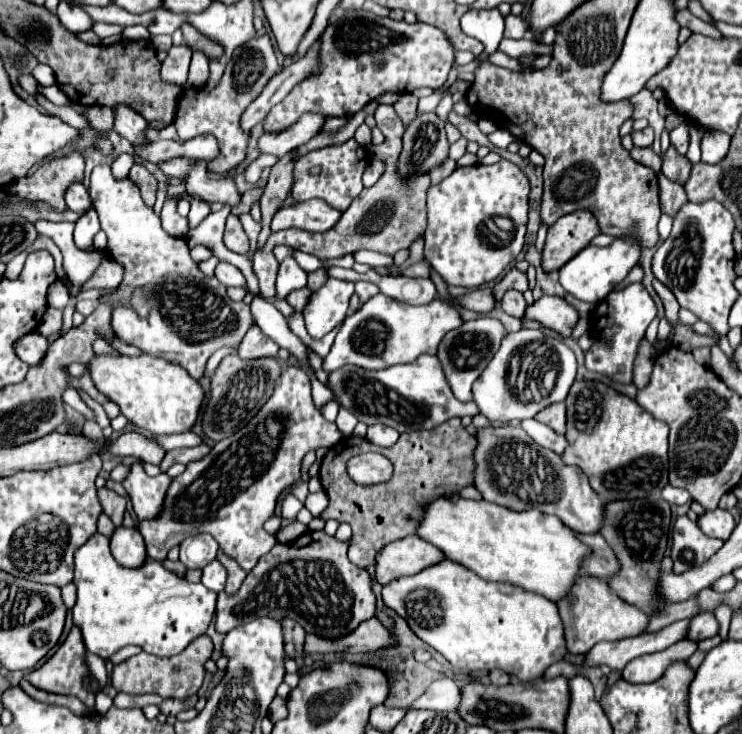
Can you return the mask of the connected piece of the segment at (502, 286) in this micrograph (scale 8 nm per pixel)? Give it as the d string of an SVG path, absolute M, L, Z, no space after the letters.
M512 267L506 273L506 277L500 283L494 285L494 293L496 293L496 301L498 303L500 303L500 297L504 295L504 291L508 291L508 289L518 289L518 291L524 293L528 289L528 275L524 271L520 271L520 269Z

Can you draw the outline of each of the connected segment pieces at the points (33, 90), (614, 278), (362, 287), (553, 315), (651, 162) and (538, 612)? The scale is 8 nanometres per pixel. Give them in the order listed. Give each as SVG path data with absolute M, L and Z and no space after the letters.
M20 75L20 85L22 85L30 95L40 95L40 83L36 81L34 75Z
M614 241L608 247L588 245L558 271L560 283L576 299L586 303L598 303L628 275L628 271L638 263L638 259L640 259L640 247L630 245L626 241Z
M358 281L356 283L356 295L360 297L360 301L368 301L376 293L378 293L378 287L374 283L366 283L366 281Z
M542 295L538 301L526 307L522 321L538 321L562 337L570 337L572 327L578 321L578 313L562 297Z
M634 147L634 149L630 151L630 155L632 155L636 161L640 161L642 165L648 165L650 169L654 169L656 173L660 171L662 159L660 159L650 147Z
M444 559L418 575L400 577L388 583L382 589L384 603L394 609L410 629L432 649L444 655L454 669L472 673L472 671L492 671L502 669L508 675L514 675L520 681L534 681L544 675L544 671L568 655L564 625L558 613L556 603L536 597L536 593L524 593L514 585L490 583L480 579L476 573L464 569L460 563Z

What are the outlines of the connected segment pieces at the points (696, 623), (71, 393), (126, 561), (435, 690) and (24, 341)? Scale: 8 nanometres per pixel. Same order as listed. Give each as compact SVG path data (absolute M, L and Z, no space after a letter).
M706 611L706 613L700 613L696 617L692 617L690 621L690 627L688 627L688 637L690 641L702 641L702 639L708 639L708 637L714 637L718 633L718 621L714 617L714 613Z
M68 387L63 394L63 401L70 407L80 412L87 420L94 421L93 411L86 405L86 403L79 396L77 390L72 387Z
M118 527L114 531L114 535L110 537L110 547L112 547L114 559L122 567L138 569L146 563L146 545L144 545L144 539L140 537L138 529Z
M438 679L412 707L436 709L436 711L458 711L460 703L462 703L462 693L458 683L452 679Z
M30 333L30 335L24 335L20 341L16 341L14 349L16 349L16 355L28 363L28 365L38 365L40 363L40 357L44 357L46 349L48 349L50 343L46 337L42 337L40 333Z

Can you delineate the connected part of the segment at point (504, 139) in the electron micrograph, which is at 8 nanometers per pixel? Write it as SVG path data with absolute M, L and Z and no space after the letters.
M498 129L494 135L490 133L490 135L488 135L488 139L490 139L496 147L508 147L508 145L514 141L514 137L512 137L512 135L508 135L508 131L504 131L504 129Z

